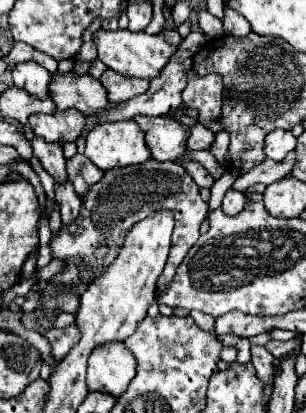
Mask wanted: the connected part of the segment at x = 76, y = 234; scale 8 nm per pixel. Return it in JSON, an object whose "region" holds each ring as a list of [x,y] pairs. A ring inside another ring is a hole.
{"region":[[[149,159],[139,167],[133,165],[107,171],[103,179],[85,195],[77,221],[69,227],[61,227],[61,233],[51,239],[53,259],[61,259],[67,265],[73,265],[83,281],[93,281],[99,277],[97,263],[103,261],[107,251],[117,251],[121,239],[129,233],[129,229],[137,221],[153,215],[159,209],[169,209],[175,215],[171,253],[157,283],[161,289],[167,289],[167,283],[173,281],[175,269],[179,267],[191,245],[199,239],[199,225],[207,217],[207,203],[201,199],[199,187],[193,185],[193,179],[177,161],[159,163],[155,159]]]}

